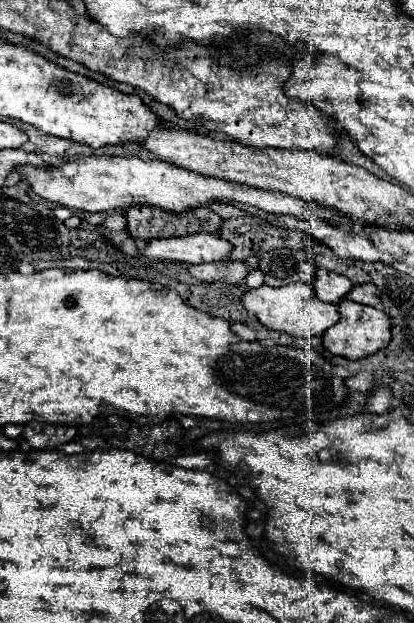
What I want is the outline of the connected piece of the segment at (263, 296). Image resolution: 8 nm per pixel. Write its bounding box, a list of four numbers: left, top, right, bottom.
[243,282,341,340]

